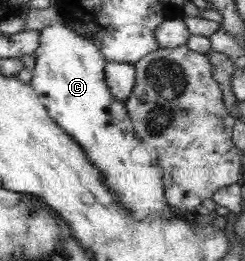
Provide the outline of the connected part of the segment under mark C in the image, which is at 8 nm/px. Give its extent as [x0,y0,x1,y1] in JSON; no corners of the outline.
[29,19,175,219]

